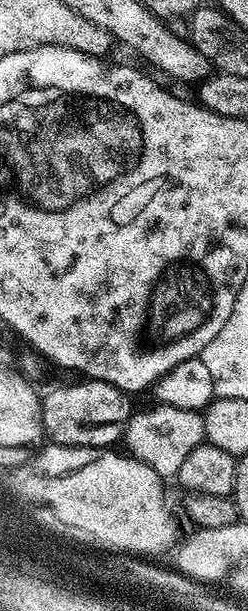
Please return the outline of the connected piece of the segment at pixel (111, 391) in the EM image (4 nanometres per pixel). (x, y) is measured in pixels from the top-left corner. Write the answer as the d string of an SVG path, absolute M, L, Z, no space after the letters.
M80 379L77 385L52 389L42 397L40 418L45 438L53 445L77 445L87 449L112 447L124 436L126 422L134 412L129 394L105 381Z

